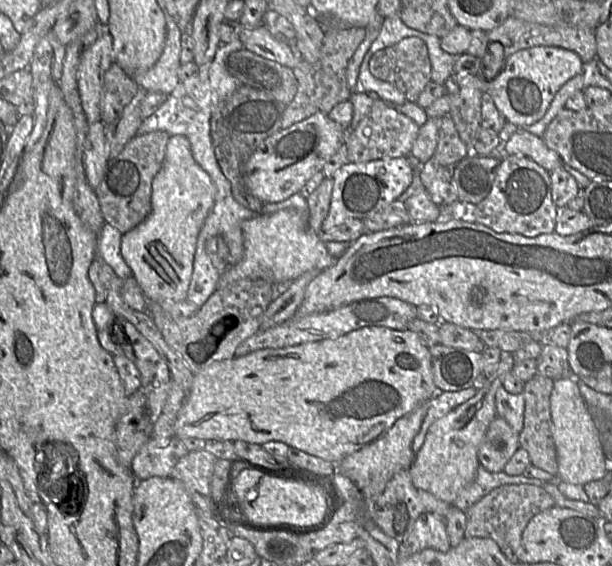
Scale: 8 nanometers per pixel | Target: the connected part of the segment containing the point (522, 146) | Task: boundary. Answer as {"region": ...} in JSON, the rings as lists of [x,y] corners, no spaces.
{"region":[[[525,129],[514,132],[504,143],[506,156],[522,154],[548,171],[561,168],[564,162],[560,155],[550,149],[542,137],[534,135]]]}

